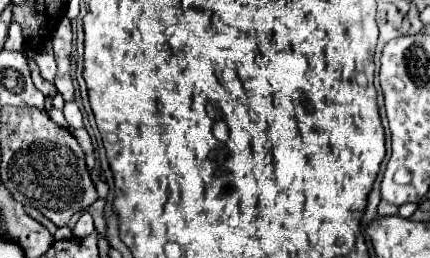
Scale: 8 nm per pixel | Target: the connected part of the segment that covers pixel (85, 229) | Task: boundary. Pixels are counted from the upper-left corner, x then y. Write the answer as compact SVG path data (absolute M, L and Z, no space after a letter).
M81 213L81 217L79 217L79 221L77 221L77 225L75 225L75 229L73 229L73 233L75 233L75 237L87 237L87 235L91 235L95 231L95 227L93 227L93 217L89 215L89 213Z

